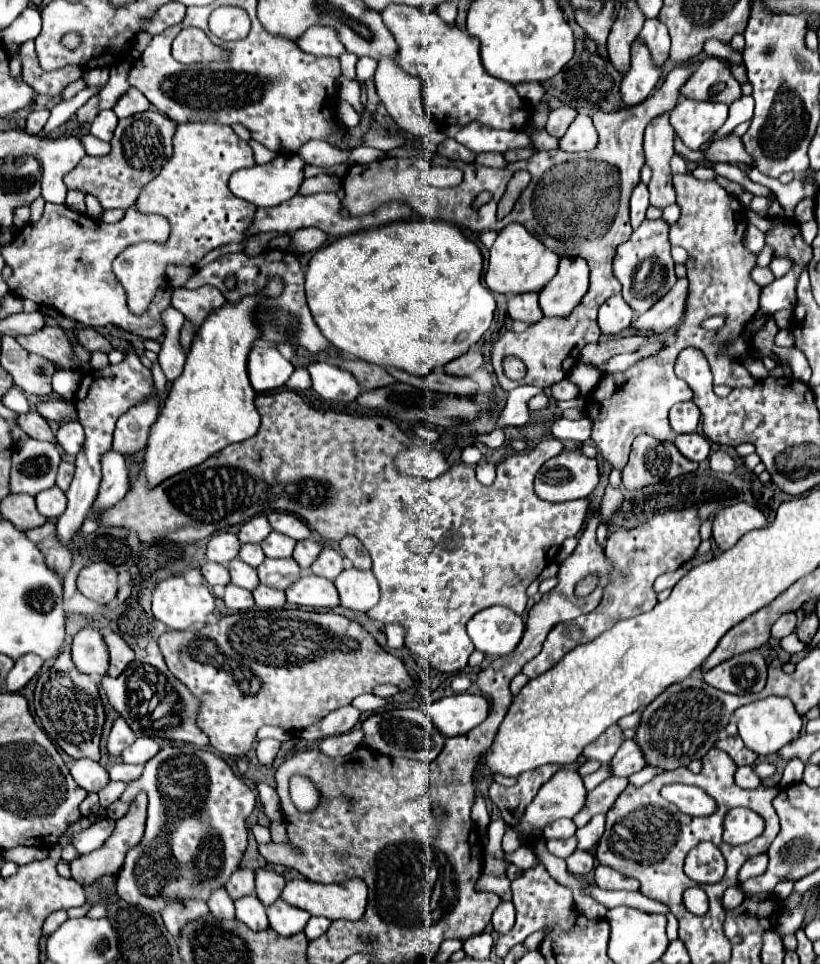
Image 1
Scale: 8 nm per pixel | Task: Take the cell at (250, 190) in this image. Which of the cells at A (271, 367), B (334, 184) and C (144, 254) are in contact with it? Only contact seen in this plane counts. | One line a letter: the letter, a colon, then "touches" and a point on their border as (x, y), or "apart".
A: apart
B: touches (299, 185)
C: touches (235, 194)

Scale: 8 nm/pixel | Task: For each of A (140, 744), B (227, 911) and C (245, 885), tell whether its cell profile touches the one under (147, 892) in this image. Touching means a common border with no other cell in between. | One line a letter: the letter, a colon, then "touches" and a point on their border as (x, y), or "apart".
A: touches (152, 756)
B: touches (213, 891)
C: touches (230, 876)

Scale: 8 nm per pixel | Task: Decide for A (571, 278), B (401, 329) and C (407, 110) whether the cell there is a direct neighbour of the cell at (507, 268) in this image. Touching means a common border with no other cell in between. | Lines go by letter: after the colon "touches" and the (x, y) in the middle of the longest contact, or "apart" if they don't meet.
A: touches (553, 275)
B: touches (488, 288)
C: apart

